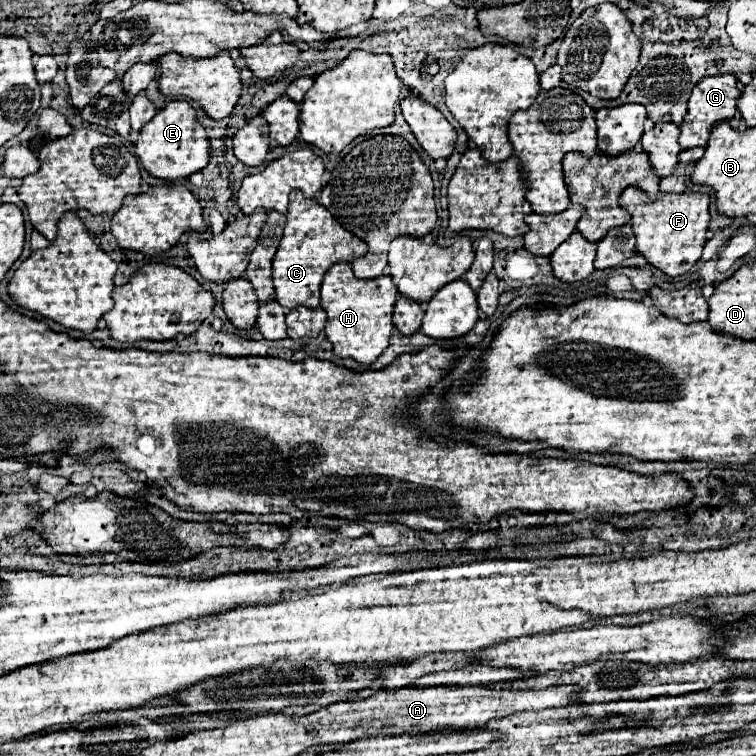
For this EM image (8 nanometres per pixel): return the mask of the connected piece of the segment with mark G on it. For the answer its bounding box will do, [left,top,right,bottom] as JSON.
[680,75,740,149]

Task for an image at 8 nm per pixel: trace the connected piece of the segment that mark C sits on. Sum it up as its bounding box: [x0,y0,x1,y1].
[272,191,368,309]

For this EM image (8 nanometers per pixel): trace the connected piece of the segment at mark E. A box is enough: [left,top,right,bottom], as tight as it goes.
[134,101,210,181]

